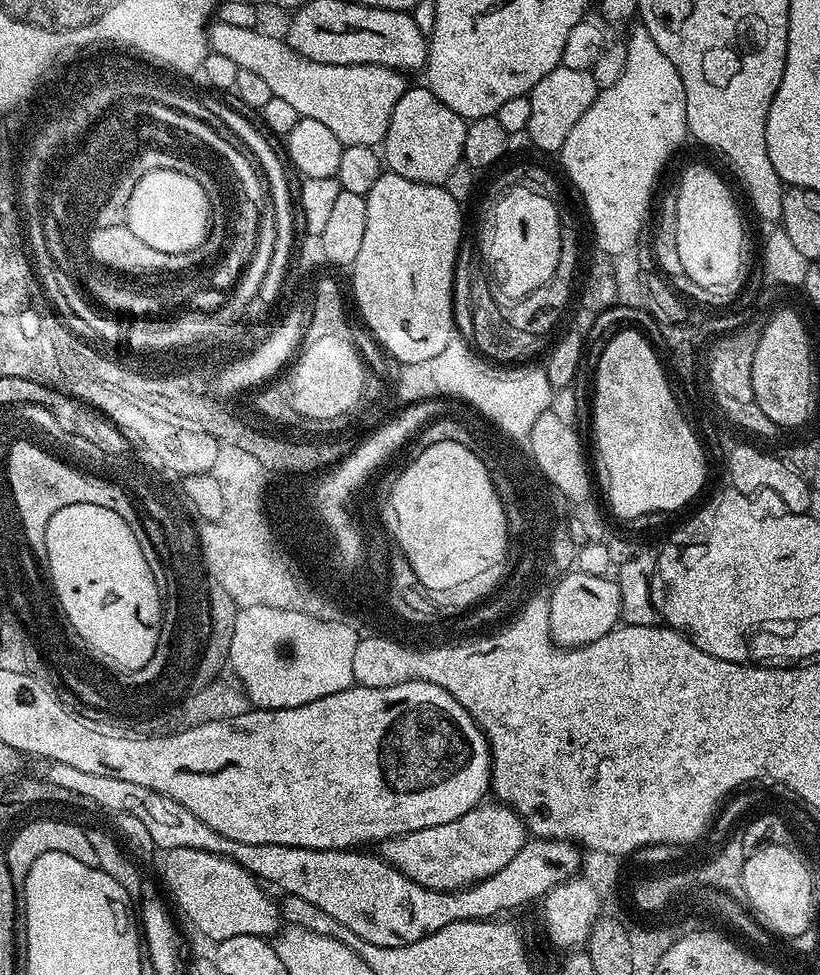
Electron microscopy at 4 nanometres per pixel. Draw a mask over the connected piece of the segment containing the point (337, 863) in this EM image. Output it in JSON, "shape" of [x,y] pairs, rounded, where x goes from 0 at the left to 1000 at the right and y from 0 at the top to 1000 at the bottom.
{"shape":[[[70,779],[55,783],[52,787],[55,801],[110,819],[128,834],[146,834],[165,844],[167,841],[195,872],[227,870],[278,878],[323,908],[333,907],[343,911],[343,916],[373,921],[373,925],[398,933],[407,946],[417,946],[422,954],[432,954],[437,962],[446,962],[446,966],[456,966],[456,970],[495,970],[539,954],[539,950],[549,950],[549,946],[609,941],[613,931],[634,931],[652,919],[662,921],[676,909],[699,902],[707,890],[710,874],[698,863],[644,859],[637,872],[632,872],[607,896],[598,896],[598,901],[568,911],[535,915],[495,901],[495,896],[471,885],[462,876],[448,878],[444,872],[383,872],[368,868],[290,864],[266,855],[266,851],[256,851],[256,847],[251,847],[241,835],[232,835],[222,823],[212,823],[212,818],[202,814],[168,806],[168,802],[149,802],[149,798],[134,794],[105,794],[105,790],[80,786],[80,782]]]}

